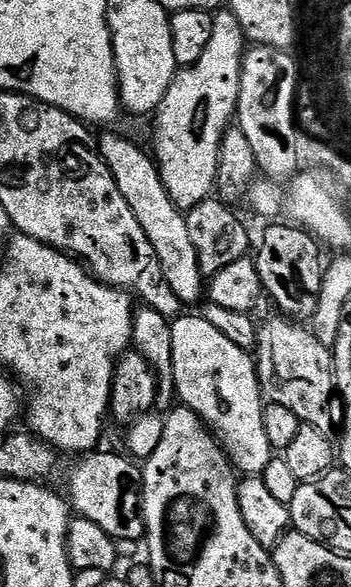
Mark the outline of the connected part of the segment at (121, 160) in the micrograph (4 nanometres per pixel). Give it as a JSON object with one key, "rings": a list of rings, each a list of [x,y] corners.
{"rings":[[[107,129],[97,139],[97,150],[109,165],[109,173],[113,173],[113,181],[117,181],[117,189],[121,189],[121,197],[129,201],[129,209],[133,209],[133,217],[137,217],[137,225],[145,229],[145,237],[149,237],[149,245],[153,245],[153,253],[157,253],[157,261],[165,273],[165,280],[173,293],[180,298],[183,305],[195,303],[205,295],[205,276],[201,273],[201,265],[197,261],[197,248],[189,238],[189,225],[184,212],[179,210],[169,197],[165,185],[159,179],[159,167],[154,158],[147,155],[131,139]]]}

